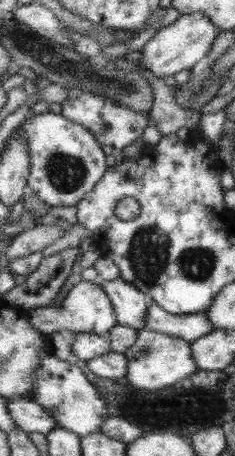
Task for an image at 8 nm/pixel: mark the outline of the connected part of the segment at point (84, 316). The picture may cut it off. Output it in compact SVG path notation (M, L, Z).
M97 280L76 283L69 289L67 296L63 296L63 302L59 306L35 306L29 310L28 315L31 326L47 336L52 332L64 333L65 331L73 333L90 332L102 335L108 333L118 323L115 320L111 301L107 298L105 291L98 286Z

